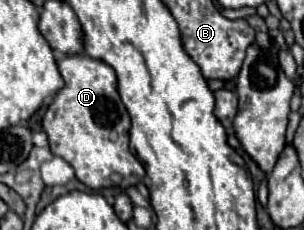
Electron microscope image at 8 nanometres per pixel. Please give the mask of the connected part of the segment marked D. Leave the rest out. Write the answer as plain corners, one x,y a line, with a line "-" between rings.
82,54
60,58
58,70
66,84
42,118
42,130
48,134
52,154
62,156
74,168
76,178
92,190
138,184
146,172
128,148
130,118
116,90
114,70
102,60

